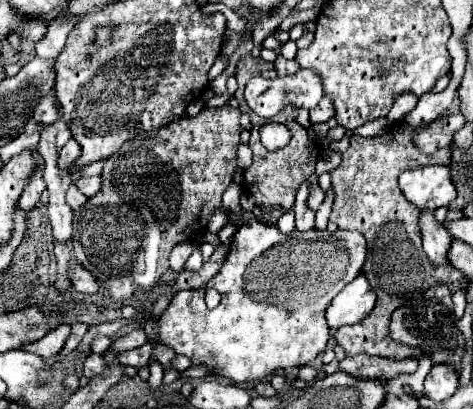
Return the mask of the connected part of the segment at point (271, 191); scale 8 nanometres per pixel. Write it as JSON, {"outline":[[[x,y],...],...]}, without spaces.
{"outline":[[[252,116],[252,138],[250,138],[250,148],[254,152],[254,162],[248,170],[244,170],[244,190],[246,192],[254,192],[256,196],[256,204],[258,206],[280,206],[284,210],[290,210],[294,206],[296,200],[296,190],[300,188],[300,184],[314,172],[316,166],[316,158],[320,156],[320,146],[316,142],[308,140],[308,132],[306,128],[302,128],[300,124],[296,124],[292,120],[292,140],[286,148],[278,150],[278,152],[268,152],[260,138],[258,138],[258,128],[264,124],[266,120],[254,118]]]}

